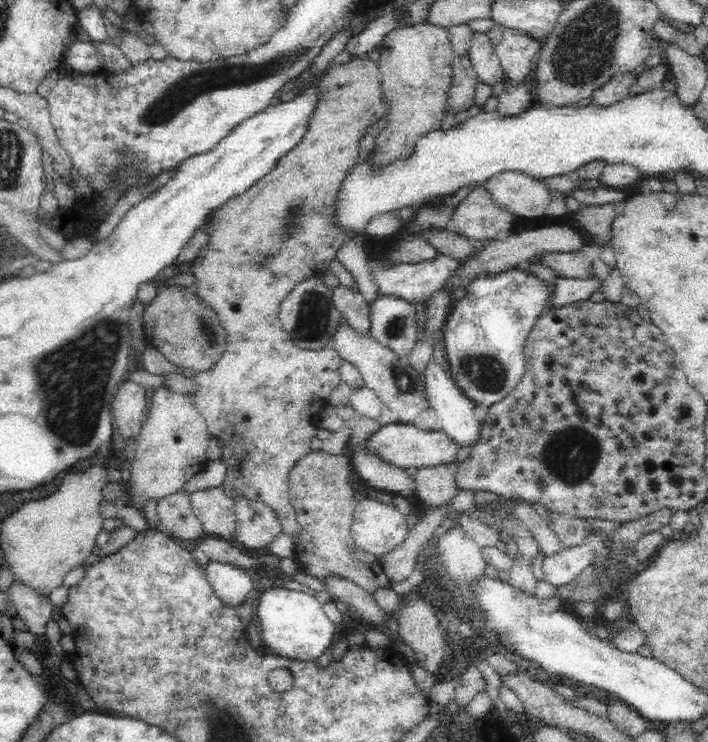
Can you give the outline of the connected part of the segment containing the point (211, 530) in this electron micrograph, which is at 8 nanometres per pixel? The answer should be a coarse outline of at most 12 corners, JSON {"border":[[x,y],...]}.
{"border":[[222,487],[191,493],[204,532],[231,540],[237,516]]}

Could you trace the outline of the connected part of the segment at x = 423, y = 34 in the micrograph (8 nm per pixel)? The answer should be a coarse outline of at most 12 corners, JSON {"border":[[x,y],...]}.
{"border":[[446,27],[381,42],[387,125],[373,164],[404,160],[438,130],[453,83]]}

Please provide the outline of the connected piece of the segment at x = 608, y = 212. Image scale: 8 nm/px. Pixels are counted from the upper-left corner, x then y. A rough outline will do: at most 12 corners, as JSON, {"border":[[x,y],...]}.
{"border":[[582,205],[569,224],[600,247],[613,238],[619,205]]}

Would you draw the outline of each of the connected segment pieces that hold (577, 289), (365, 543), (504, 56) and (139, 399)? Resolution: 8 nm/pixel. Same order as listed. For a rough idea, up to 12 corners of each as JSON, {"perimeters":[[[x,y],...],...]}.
{"perimeters":[[[559,277],[553,307],[588,301],[602,280]],[[358,498],[351,535],[382,558],[398,549],[411,520],[392,505]],[[502,26],[494,47],[505,81],[533,74],[544,40]],[[121,383],[111,416],[127,441],[140,436],[146,391]]]}

